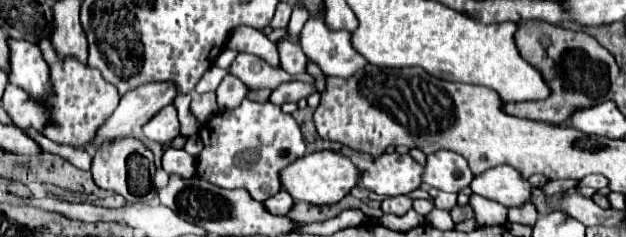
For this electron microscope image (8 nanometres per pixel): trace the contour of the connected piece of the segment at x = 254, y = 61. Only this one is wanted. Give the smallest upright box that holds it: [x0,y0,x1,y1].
[228,52,315,90]

